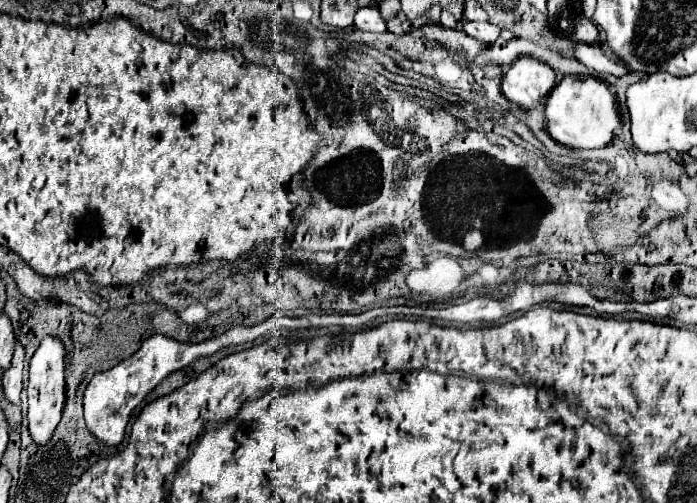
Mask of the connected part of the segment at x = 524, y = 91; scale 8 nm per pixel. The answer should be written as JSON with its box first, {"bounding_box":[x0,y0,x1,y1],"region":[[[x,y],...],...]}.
{"bounding_box":[501,56,557,110],"region":[[[521,56],[505,72],[501,90],[509,102],[525,110],[531,110],[545,100],[545,96],[551,92],[555,82],[557,76],[551,70],[551,66],[529,56]]]}

